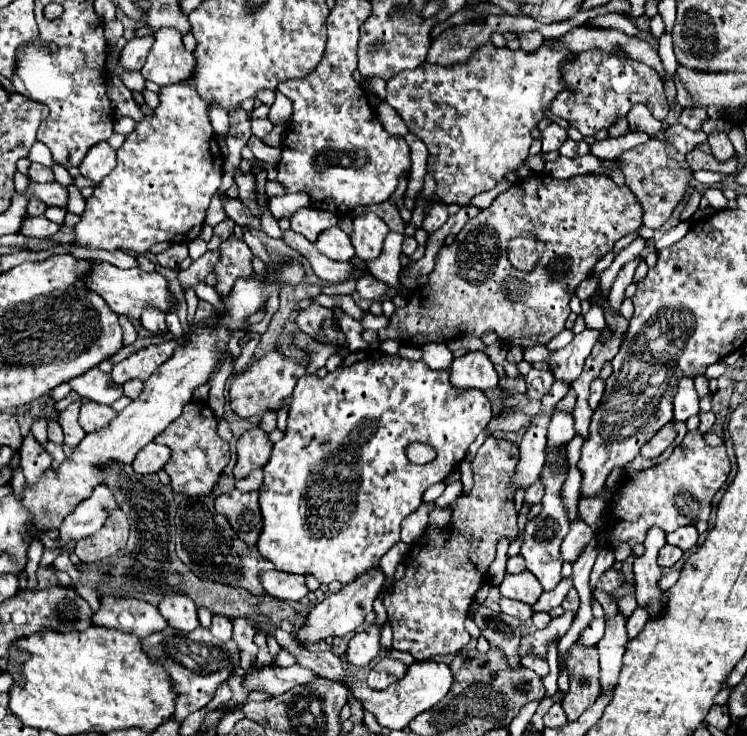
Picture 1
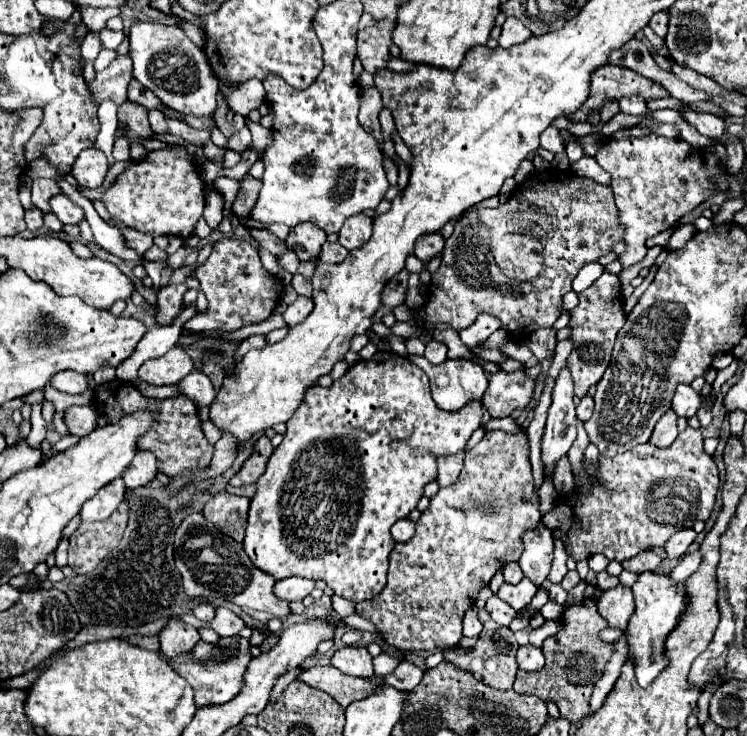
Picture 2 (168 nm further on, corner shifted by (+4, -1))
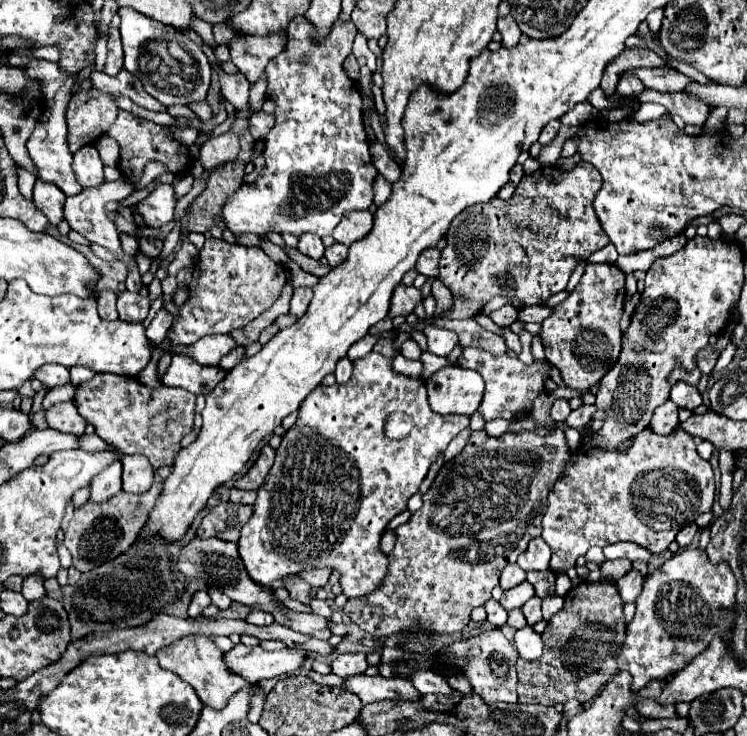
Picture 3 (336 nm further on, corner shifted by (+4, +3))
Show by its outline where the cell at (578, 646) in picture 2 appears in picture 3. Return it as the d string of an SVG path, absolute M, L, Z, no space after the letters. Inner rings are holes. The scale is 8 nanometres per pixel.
M581 582L571 588L565 594L565 606L549 620L545 632L541 634L545 644L541 660L517 660L519 702L537 702L545 706L567 702L571 698L581 704L591 702L619 672L615 660L625 640L625 626L623 604L621 598L617 598L617 588L613 582Z

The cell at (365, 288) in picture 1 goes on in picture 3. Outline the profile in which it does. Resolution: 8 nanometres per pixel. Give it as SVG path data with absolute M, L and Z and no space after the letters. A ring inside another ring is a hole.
M403 282L397 284L395 292L393 292L393 298L391 298L391 310L389 310L389 316L395 318L395 316L407 316L415 310L415 304L421 300L421 292L415 288L415 286L405 286Z

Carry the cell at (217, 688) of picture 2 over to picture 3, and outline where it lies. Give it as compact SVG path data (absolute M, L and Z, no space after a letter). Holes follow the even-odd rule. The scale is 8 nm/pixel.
M237 644L229 652L223 654L223 662L229 668L229 672L255 684L263 678L277 678L277 676L293 674L303 662L303 652L291 650L291 648L265 652L261 646L253 648L253 646Z

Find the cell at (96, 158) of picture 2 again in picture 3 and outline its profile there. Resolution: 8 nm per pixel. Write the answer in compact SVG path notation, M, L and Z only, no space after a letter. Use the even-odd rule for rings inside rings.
M87 144L79 148L73 156L73 172L77 176L77 182L83 188L91 188L105 182L103 176L103 162L99 158L99 152L93 144Z

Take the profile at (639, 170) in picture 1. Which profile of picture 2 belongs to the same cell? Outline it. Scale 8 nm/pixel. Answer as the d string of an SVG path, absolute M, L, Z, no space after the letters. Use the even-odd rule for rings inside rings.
M647 134L641 138L623 138L623 140L607 138L599 146L595 160L605 172L611 174L611 190L613 190L615 204L619 210L619 224L623 226L621 240L627 244L627 250L619 256L619 262L625 268L629 268L645 258L645 254L647 254L645 240L649 236L655 236L655 234L671 228L677 220L681 220L685 214L689 214L699 204L709 200L713 194L729 192L729 188L731 188L729 172L723 172L721 176L715 178L709 172L709 168L705 166L705 152L689 146L685 140L679 140L679 138L665 138L665 136L657 136L657 134Z

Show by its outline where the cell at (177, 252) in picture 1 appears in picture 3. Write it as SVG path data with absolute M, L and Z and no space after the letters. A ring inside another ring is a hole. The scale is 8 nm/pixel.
M141 238L139 240L139 250L143 254L147 254L149 258L157 258L159 252L161 252L161 246L163 246L161 240L147 240L147 238Z

